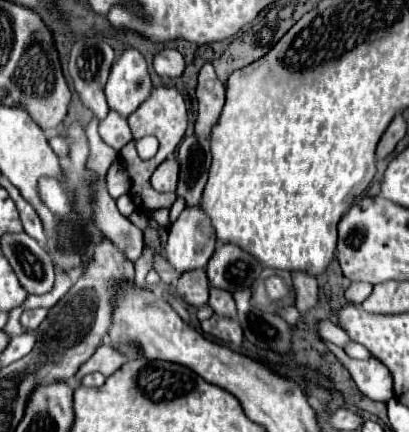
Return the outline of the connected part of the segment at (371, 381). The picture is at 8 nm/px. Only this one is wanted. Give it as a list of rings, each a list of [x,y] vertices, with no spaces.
[[[327,343],[329,349],[339,357],[339,361],[349,369],[359,391],[373,401],[389,401],[393,397],[393,379],[389,369],[379,359],[359,361],[351,359],[343,349]]]

